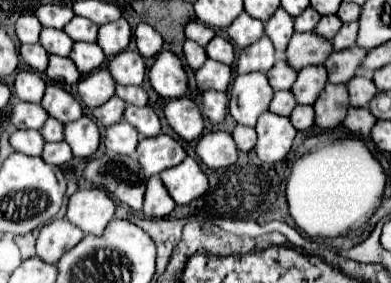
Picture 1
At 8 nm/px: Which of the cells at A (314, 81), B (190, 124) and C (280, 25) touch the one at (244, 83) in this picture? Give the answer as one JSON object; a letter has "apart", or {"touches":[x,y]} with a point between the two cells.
{"A":"apart","B":"apart","C":"apart"}

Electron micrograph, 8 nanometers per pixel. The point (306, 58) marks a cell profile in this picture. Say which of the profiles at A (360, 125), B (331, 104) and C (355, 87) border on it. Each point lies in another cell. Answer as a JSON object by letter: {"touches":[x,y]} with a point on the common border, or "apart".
{"A":"apart","B":"apart","C":"apart"}

